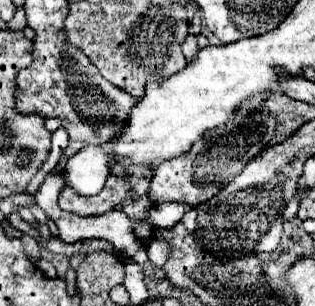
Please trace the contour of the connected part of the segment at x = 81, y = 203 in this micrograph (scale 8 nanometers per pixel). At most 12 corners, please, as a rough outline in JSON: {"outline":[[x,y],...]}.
{"outline":[[113,167],[105,191],[81,197],[69,187],[59,207],[75,215],[121,209],[135,219],[135,235],[151,237],[143,223],[153,167]]}

